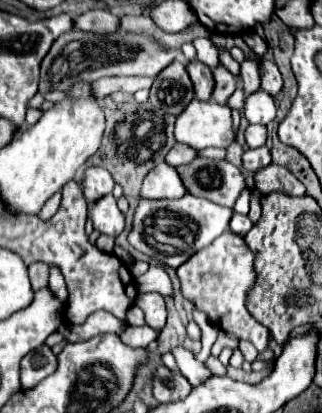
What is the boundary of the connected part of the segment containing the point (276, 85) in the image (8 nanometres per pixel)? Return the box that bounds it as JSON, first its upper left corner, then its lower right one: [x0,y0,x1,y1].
[259,58,283,96]

